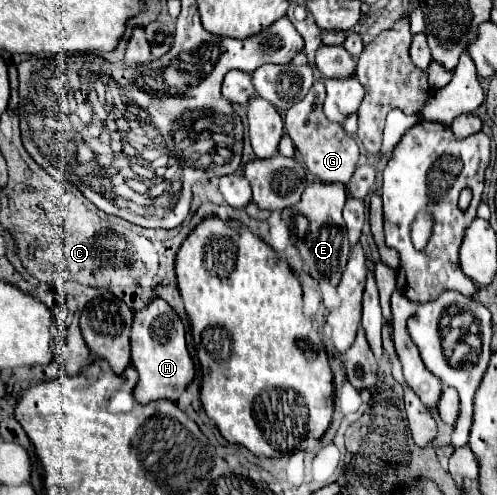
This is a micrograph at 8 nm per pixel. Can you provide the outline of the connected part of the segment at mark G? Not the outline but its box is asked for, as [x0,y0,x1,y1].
[285,80,359,184]

